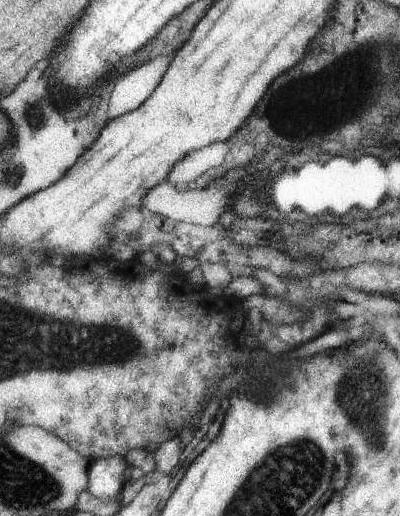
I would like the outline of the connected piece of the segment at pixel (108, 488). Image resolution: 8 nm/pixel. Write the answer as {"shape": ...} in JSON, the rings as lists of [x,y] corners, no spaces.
{"shape":[[[120,455],[92,461],[89,465],[88,490],[98,498],[113,500],[127,484],[125,471],[129,468],[128,460]]]}

